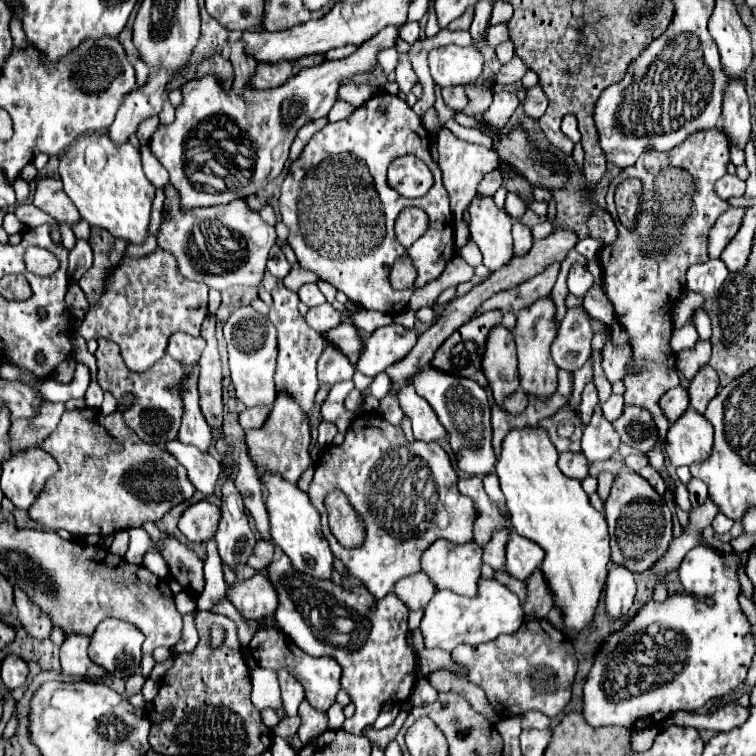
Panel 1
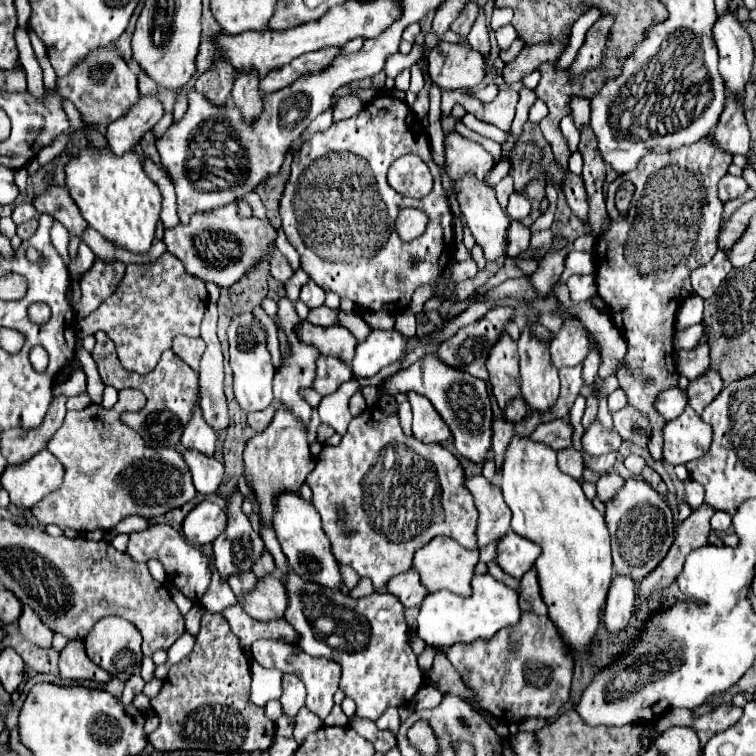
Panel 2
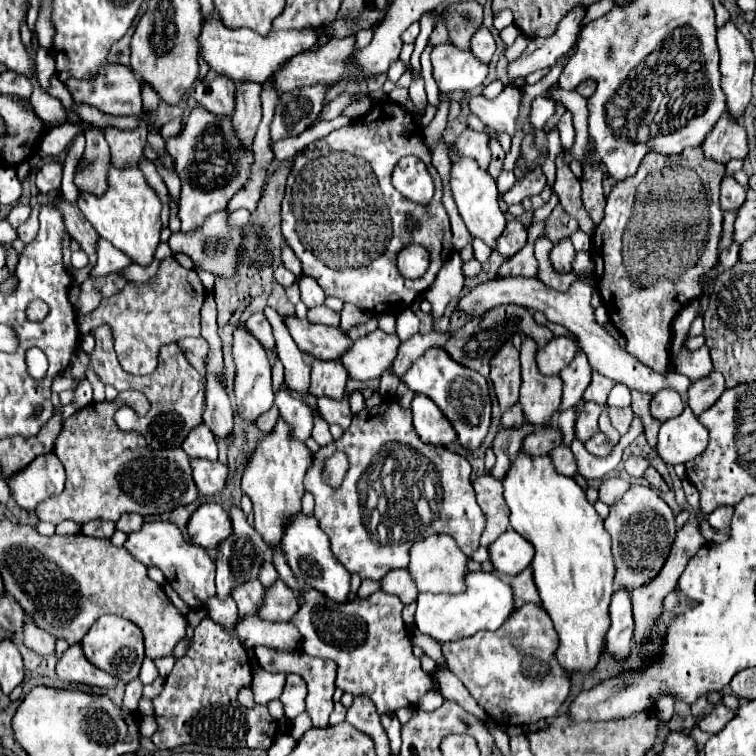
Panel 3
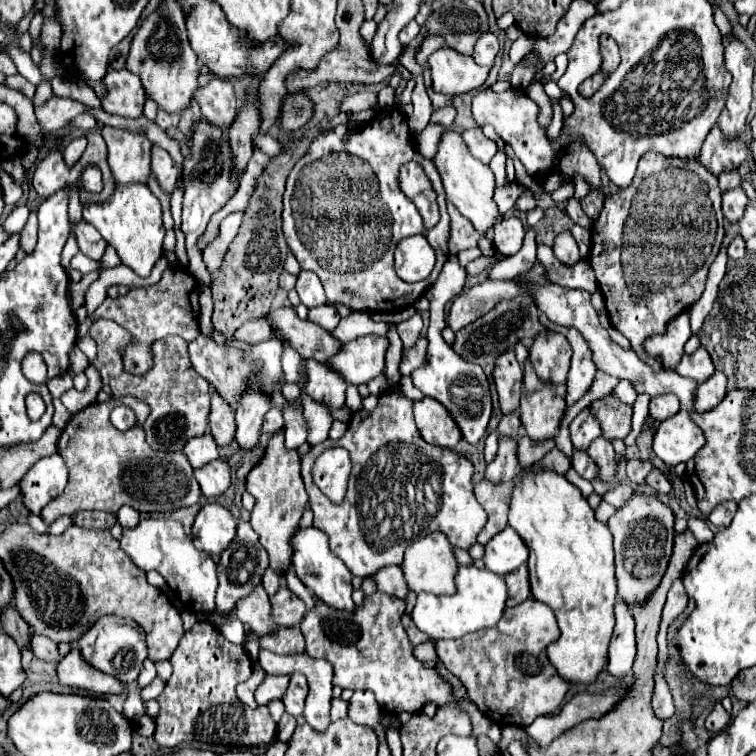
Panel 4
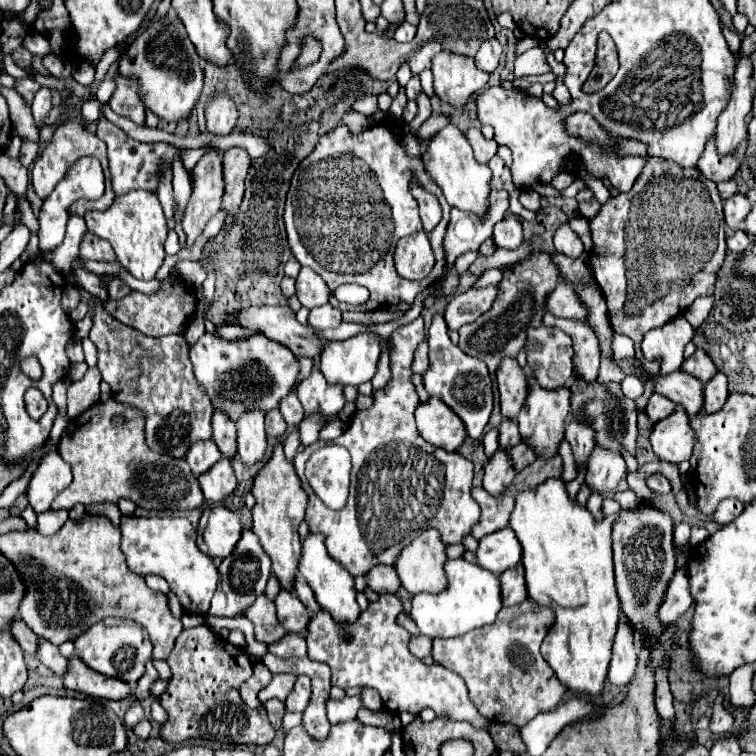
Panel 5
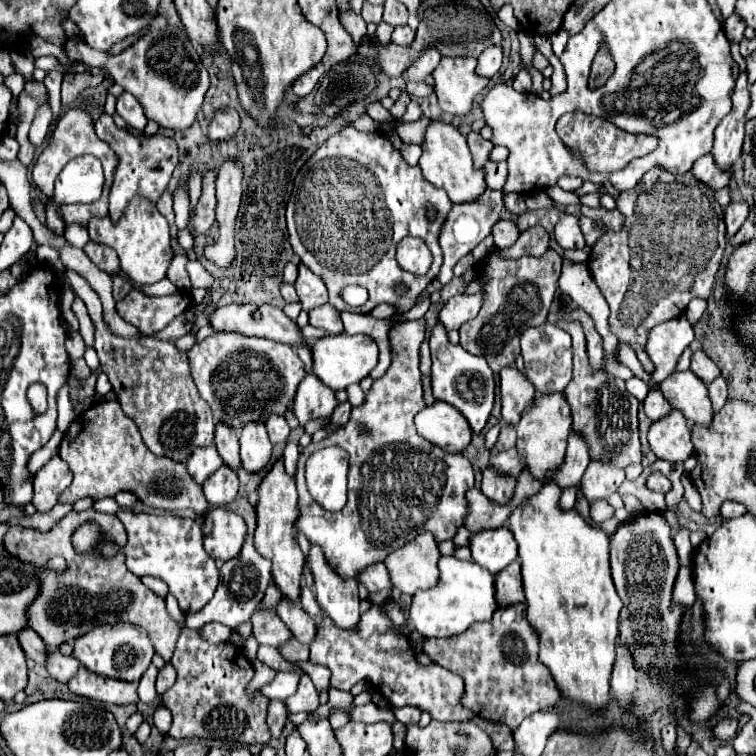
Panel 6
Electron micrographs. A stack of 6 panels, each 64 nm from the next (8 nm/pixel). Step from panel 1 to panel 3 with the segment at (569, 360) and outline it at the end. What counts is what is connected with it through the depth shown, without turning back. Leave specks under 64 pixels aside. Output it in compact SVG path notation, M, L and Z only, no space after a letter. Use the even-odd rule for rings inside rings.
M554 336L550 342L540 346L540 354L536 354L540 374L560 374L564 366L568 366L576 354L578 346L566 336Z

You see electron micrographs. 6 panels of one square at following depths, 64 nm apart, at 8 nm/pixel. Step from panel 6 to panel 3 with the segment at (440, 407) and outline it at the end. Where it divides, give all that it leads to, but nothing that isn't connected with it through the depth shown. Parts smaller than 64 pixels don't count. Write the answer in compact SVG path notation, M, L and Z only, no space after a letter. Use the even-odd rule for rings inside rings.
M416 394L412 400L412 414L414 414L414 428L418 436L426 444L436 444L436 446L448 446L456 442L456 430L440 414L440 408L424 394Z

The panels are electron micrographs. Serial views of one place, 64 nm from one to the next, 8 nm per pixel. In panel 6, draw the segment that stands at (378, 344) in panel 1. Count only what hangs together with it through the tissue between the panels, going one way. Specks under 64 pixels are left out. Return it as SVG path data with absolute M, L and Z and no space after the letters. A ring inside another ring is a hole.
M338 334L338 336L324 336L312 344L312 374L320 378L332 390L344 390L348 384L356 384L370 374L370 370L378 364L378 346L366 334Z

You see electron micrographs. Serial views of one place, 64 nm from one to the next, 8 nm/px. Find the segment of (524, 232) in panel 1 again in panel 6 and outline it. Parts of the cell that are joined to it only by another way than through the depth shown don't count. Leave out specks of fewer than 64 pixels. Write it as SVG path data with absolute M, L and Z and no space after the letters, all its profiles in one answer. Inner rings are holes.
M500 220L492 228L492 236L494 236L494 246L504 250L504 248L510 248L518 240L520 232L518 232L514 220Z

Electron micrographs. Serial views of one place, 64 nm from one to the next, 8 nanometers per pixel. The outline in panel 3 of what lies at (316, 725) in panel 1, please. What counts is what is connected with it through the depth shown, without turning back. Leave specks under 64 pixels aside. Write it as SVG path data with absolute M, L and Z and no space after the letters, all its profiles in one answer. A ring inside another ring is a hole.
M304 712L304 714L300 714L300 716L292 722L292 738L294 738L294 740L298 740L298 738L300 738L300 734L304 734L310 726L312 726L310 716L308 716L306 712Z

